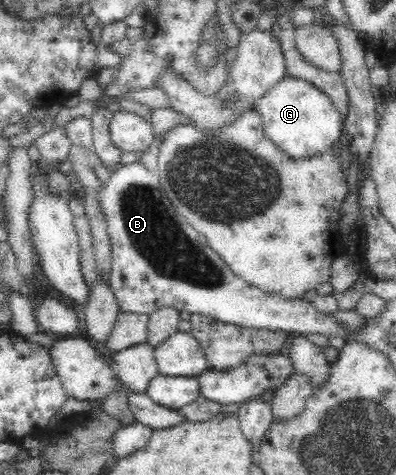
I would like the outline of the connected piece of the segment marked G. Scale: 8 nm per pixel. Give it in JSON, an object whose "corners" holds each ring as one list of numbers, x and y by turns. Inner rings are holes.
{"corners":[[286,75,256,103,268,138,294,160,329,152,339,142,343,129,341,114,336,111,329,96,300,78]]}

